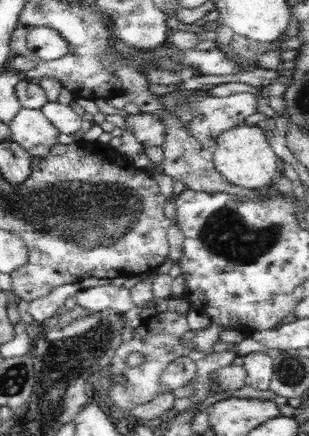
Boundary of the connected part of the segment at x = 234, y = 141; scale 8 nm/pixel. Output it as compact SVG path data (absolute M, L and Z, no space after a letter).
M240 123L236 127L223 131L217 137L213 149L213 161L216 170L224 176L230 184L242 188L260 189L264 186L273 186L272 179L276 175L278 157L269 143L271 133L269 128L261 124L247 125Z

